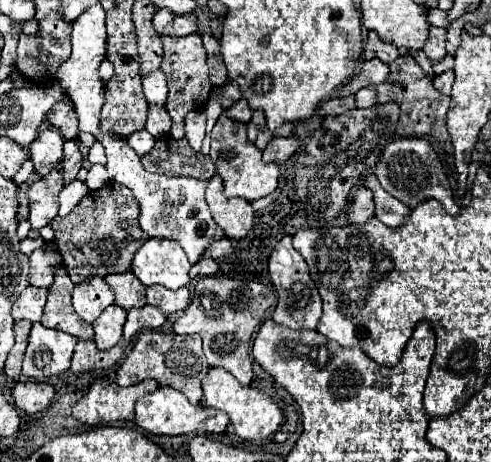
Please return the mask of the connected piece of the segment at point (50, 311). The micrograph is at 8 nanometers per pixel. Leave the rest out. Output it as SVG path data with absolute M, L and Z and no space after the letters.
M59 265L59 269L55 269L53 285L49 287L47 305L41 323L49 329L65 331L77 339L85 339L85 341L93 339L93 327L85 323L81 317L77 317L77 313L71 307L71 291L73 291L73 283L65 267Z

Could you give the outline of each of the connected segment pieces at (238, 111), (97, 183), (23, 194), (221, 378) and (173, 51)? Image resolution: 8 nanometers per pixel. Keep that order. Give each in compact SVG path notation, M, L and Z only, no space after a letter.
M239 101L239 103L235 103L231 109L227 109L225 111L227 113L227 117L231 117L231 119L235 119L235 121L241 121L241 123L247 123L249 119L251 119L251 109L249 109L249 105L247 105L247 101Z
M93 165L93 167L89 169L89 175L87 175L85 185L93 191L93 189L103 187L107 181L109 181L109 177L107 177L107 169L105 169L105 165Z
M35 171L35 173L31 173L31 177L25 181L25 183L21 183L19 185L19 189L17 189L17 217L19 217L19 223L21 221L25 221L27 219L27 213L29 213L29 207L27 207L27 189L29 189L29 185L33 183L33 181L37 181L41 175Z
M221 367L209 369L207 377L203 379L203 391L205 391L205 405L225 411L235 427L235 435L239 435L241 439L267 439L271 437L271 433L277 431L277 427L283 421L283 413L273 403L271 397L259 393L253 387L243 387L231 373L227 373Z
M197 33L185 35L185 37L161 37L161 41L163 41L161 71L165 73L167 85L169 85L169 97L167 97L165 107L173 119L171 137L183 139L185 137L185 115L189 111L201 109L207 103L209 93L213 91L209 75L207 75L207 55L201 43L201 35Z

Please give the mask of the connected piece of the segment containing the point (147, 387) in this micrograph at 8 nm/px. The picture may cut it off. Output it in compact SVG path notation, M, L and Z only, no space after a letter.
M97 379L89 393L73 405L73 417L87 425L107 425L111 421L127 419L137 399L157 389L157 381L147 379L131 387L119 387L107 379Z

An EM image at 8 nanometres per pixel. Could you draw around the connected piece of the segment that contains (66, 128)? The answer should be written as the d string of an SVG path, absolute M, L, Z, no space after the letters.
M61 101L55 105L53 111L49 111L47 115L49 123L53 123L55 127L61 129L61 135L65 139L75 139L79 135L77 129L77 115L73 111L73 103L71 101Z

